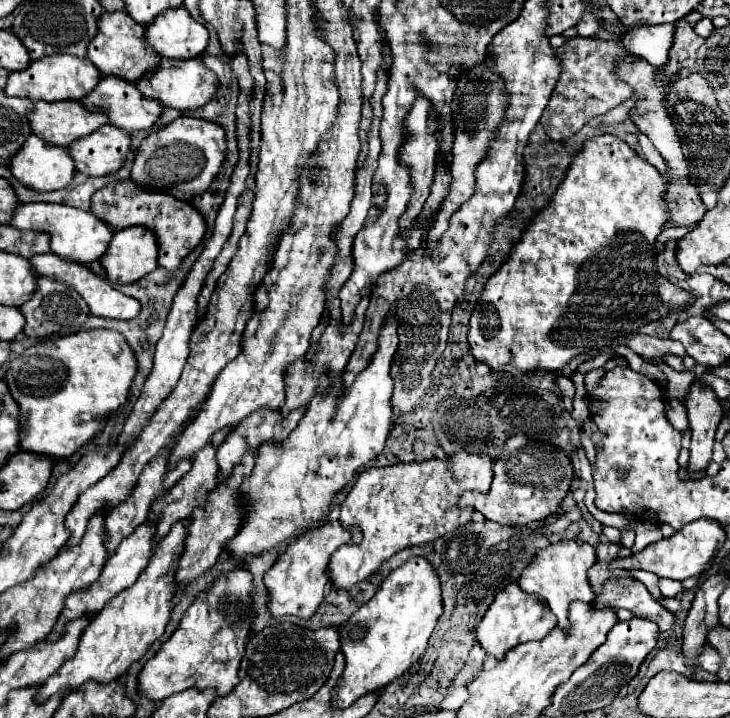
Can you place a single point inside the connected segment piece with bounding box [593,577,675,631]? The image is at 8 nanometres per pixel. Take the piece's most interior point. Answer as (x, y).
(627, 592)

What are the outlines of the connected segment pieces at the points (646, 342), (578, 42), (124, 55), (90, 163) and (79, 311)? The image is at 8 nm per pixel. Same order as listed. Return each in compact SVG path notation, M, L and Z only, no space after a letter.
M635 335L635 337L631 337L627 347L633 349L643 359L661 359L667 351L671 351L673 355L679 355L679 357L685 355L683 345L679 341L659 339L659 337L649 337L649 335Z
M573 37L557 47L555 55L561 61L561 75L555 91L551 93L547 111L543 111L539 119L549 137L567 139L575 135L589 119L611 111L631 97L631 87L627 87L627 83L619 83L619 79L611 75L611 63L615 63L615 55L623 55L623 47L619 47L619 43Z
M125 11L103 13L99 17L97 35L95 35L95 39L91 39L91 45L87 49L89 61L101 71L101 75L115 75L119 79L135 83L147 71L153 71L161 61L161 57L155 53L155 49L147 45L143 31L145 31L145 27L135 23Z
M103 125L91 135L71 143L67 149L79 173L101 177L115 173L125 163L129 153L129 143L131 135L127 131Z
M43 277L37 279L35 295L27 303L23 303L23 307L19 307L19 311L23 313L23 317L27 321L23 327L23 333L33 339L45 339L59 331L65 331L65 329L77 331L85 325L85 321L91 315L87 303L83 303L83 299L79 299L79 293L71 291L71 287L67 287L65 283L55 283L53 279L43 279Z

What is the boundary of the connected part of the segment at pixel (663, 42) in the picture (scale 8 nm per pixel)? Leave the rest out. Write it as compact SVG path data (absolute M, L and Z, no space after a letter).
M647 25L647 27L637 27L627 35L625 45L635 51L635 55L645 57L651 63L667 63L669 61L669 49L673 45L675 37L675 25Z

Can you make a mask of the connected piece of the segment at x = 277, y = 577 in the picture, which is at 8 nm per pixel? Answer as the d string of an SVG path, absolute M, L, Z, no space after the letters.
M327 521L321 527L307 531L305 535L293 539L283 555L279 555L277 563L265 573L265 585L269 589L271 601L269 609L275 617L295 615L301 619L309 619L325 597L325 589L329 583L327 567L335 549L345 543L359 543L361 531L357 527L343 527L339 521Z

